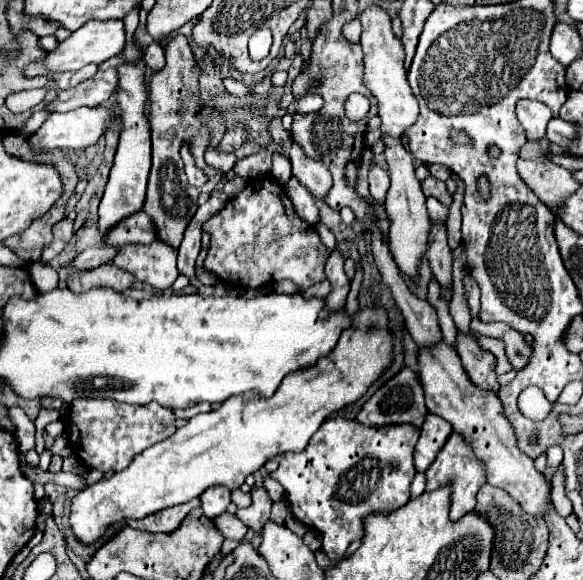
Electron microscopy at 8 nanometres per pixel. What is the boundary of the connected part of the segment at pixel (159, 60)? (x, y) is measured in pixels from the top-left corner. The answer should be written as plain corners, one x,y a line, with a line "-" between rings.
157,42
149,44
145,48
145,64
153,70
153,74
159,72
165,66
165,50
163,50
163,46
159,46

